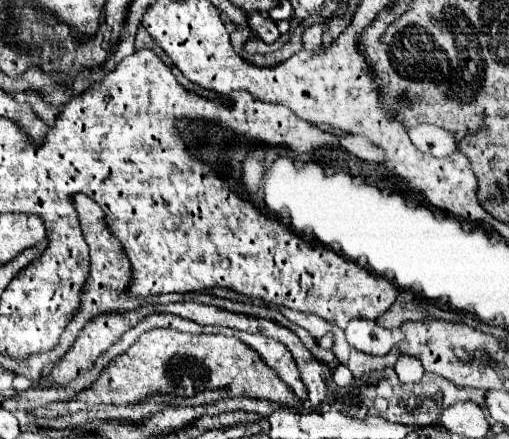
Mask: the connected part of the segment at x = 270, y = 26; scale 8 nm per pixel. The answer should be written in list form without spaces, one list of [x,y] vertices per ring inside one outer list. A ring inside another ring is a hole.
[[[260,13],[248,15],[248,27],[250,27],[252,31],[256,31],[256,35],[258,35],[264,43],[274,43],[274,41],[280,37],[280,33],[278,33],[278,29],[276,29],[276,23],[272,23],[270,17],[262,17]]]

